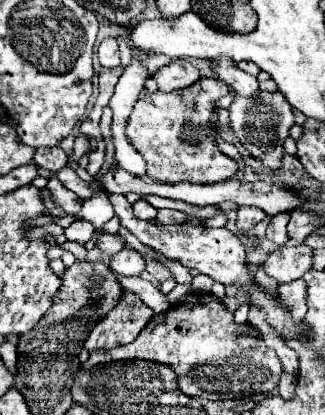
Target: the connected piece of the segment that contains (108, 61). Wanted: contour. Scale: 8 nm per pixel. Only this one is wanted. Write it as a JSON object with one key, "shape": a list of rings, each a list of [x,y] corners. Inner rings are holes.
{"shape":[[[113,37],[103,39],[103,41],[101,41],[101,45],[99,45],[99,51],[97,51],[97,57],[99,57],[101,67],[107,67],[107,69],[119,67],[119,65],[121,65],[121,57],[119,57],[117,41],[115,41]]]}

